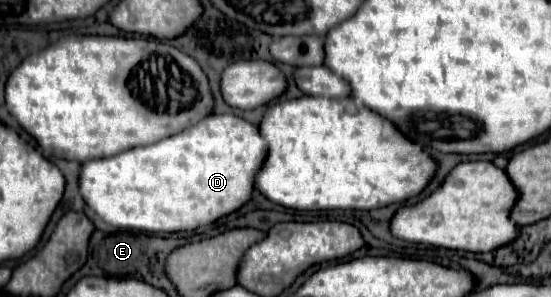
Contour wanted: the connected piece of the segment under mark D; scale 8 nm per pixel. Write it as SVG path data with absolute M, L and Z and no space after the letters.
M208 115L204 121L152 145L140 145L112 157L84 161L78 173L78 187L86 205L112 227L150 233L188 231L240 209L250 199L254 189L252 179L262 167L264 155L266 141L258 135L256 125L236 115Z

